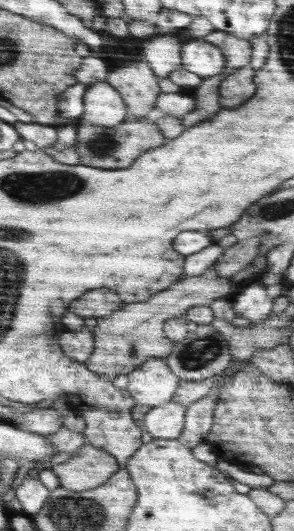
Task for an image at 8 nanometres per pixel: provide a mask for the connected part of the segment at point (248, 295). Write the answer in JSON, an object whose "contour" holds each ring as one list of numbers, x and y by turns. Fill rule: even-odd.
{"contour":[[251,283,233,295,233,309,236,315,248,318,250,322,259,322,272,313,272,300,266,296,262,283]]}

